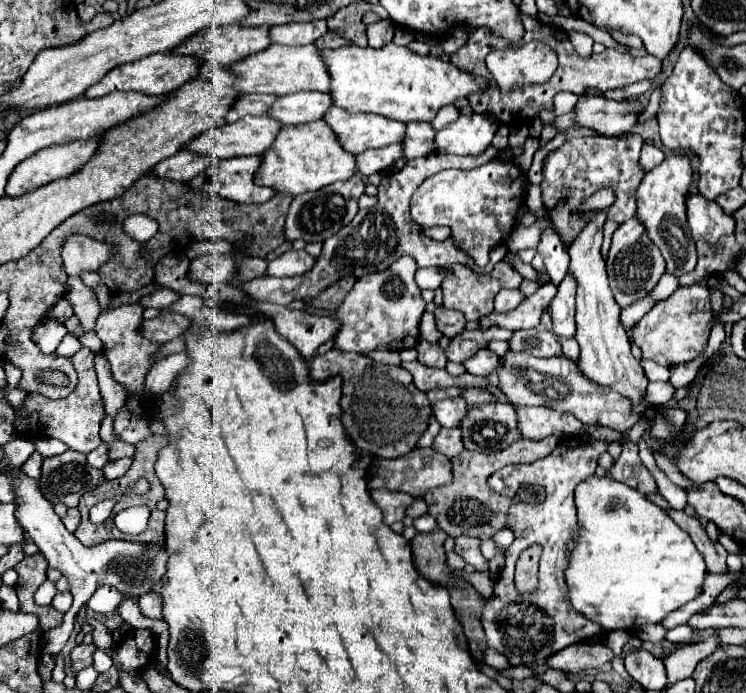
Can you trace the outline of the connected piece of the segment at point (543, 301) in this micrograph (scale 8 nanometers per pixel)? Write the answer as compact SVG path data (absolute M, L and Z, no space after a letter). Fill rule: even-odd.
M547 282L545 286L541 286L533 296L525 298L515 310L507 312L507 314L495 314L491 312L489 316L483 316L481 328L489 328L489 326L499 326L499 328L507 328L507 330L521 330L521 328L537 328L541 322L541 314L549 308L553 296L557 292L557 286Z

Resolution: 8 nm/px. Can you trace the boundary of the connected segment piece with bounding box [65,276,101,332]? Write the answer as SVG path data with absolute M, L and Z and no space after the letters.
M69 276L65 298L71 302L71 306L75 310L79 310L79 326L83 328L83 332L93 330L95 320L101 314L95 292L91 288L87 288L79 276Z

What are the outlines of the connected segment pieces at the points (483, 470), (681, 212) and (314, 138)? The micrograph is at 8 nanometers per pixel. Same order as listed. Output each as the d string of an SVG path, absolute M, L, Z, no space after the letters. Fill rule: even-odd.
M549 436L543 440L519 440L505 450L499 452L471 452L463 450L457 458L453 458L453 482L449 486L433 488L423 498L429 506L429 514L437 518L439 528L447 532L449 536L457 538L461 534L473 536L479 540L491 540L499 530L505 528L507 522L507 508L515 504L509 496L499 496L487 486L487 476L491 476L495 470L507 466L507 464L519 464L519 462L535 462L539 458L545 458L553 452L559 438Z
M671 152L655 170L647 172L637 188L637 218L645 224L649 238L659 246L667 260L667 272L681 276L691 272L697 264L695 240L687 228L687 194L693 184L693 166L687 154Z
M315 120L281 128L273 146L263 152L261 168L255 172L255 184L297 196L309 190L321 190L337 180L349 180L351 176L355 176L355 154L339 148L339 140L335 140L325 120Z

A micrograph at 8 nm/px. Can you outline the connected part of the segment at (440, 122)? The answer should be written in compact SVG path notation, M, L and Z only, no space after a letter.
M453 105L444 106L439 110L437 116L431 122L431 125L435 130L439 131L449 123L455 121L460 115L457 107Z

